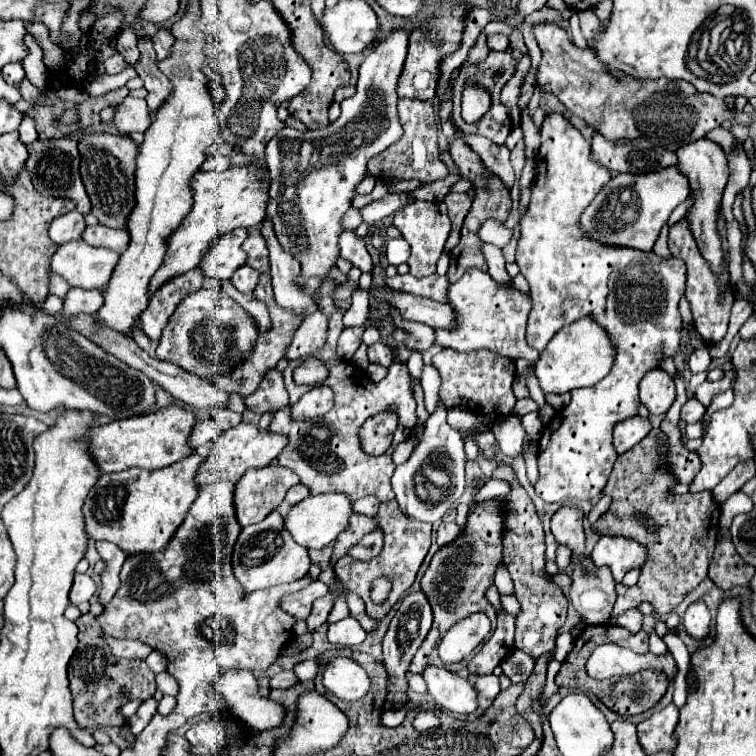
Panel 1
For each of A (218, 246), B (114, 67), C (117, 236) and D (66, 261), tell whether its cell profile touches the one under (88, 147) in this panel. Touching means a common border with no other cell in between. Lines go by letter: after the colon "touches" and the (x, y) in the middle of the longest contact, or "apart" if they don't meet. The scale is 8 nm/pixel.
A: apart
B: apart
C: touches (112, 227)
D: apart

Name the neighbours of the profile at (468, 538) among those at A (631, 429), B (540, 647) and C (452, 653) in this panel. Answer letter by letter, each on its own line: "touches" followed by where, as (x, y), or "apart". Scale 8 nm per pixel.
A: apart
B: touches (499, 539)
C: touches (449, 629)

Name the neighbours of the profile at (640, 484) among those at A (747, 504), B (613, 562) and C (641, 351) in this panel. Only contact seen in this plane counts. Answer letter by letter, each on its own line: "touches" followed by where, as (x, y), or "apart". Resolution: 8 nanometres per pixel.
A: touches (719, 517)
B: touches (633, 540)
C: touches (609, 475)

